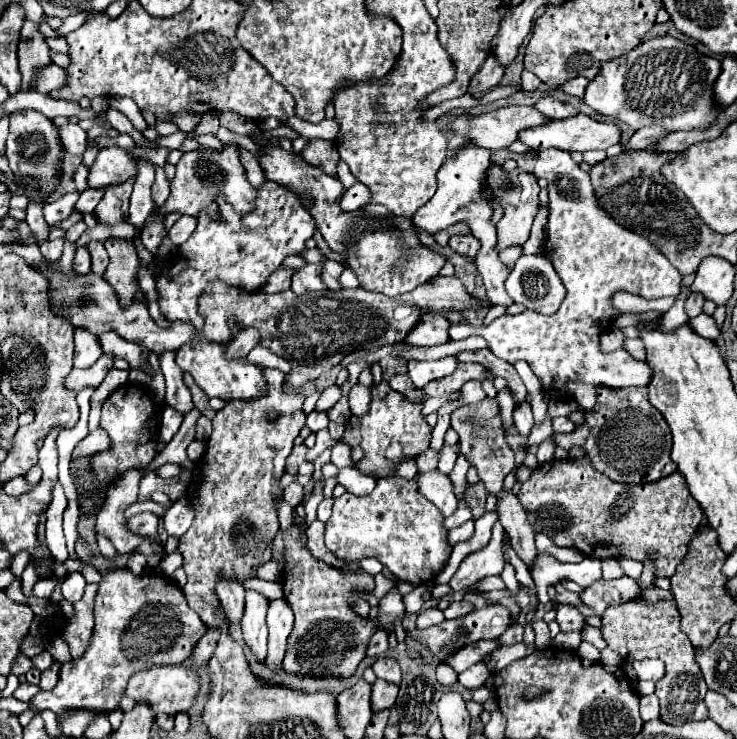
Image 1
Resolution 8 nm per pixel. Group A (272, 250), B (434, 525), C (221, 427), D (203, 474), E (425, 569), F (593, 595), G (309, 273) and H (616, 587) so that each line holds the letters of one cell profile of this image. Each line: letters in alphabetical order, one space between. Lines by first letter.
A
B E
C D
F H
G

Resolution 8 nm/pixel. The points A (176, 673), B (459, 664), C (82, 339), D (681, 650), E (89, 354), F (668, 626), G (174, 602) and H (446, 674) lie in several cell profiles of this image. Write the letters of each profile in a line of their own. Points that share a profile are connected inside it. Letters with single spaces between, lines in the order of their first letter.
A
B
C E
D F
G
H

